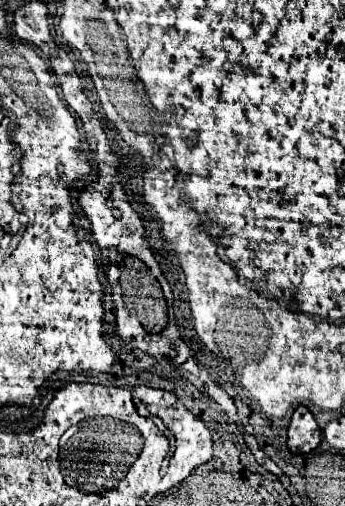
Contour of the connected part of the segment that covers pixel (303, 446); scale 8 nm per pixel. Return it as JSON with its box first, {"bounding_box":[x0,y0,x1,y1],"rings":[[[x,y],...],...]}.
{"bounding_box":[287,405,323,453],"rings":[[[299,405],[293,411],[293,417],[291,417],[291,423],[287,429],[289,451],[291,453],[309,453],[321,443],[321,439],[323,437],[321,437],[317,423],[315,423],[313,413],[307,407]]]}

